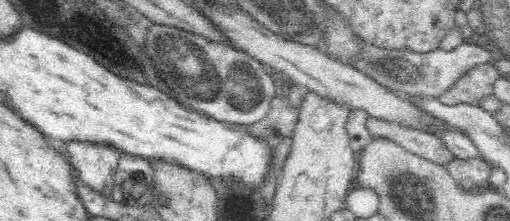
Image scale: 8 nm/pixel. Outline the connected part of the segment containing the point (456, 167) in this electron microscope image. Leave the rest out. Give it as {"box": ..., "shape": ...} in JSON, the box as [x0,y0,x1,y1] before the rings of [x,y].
{"box":[444,157,492,192],"shape":[[[481,157],[467,160],[455,158],[444,167],[454,181],[470,192],[474,192],[479,182],[487,181],[492,170],[491,165]]]}

